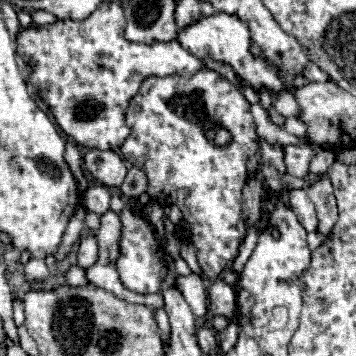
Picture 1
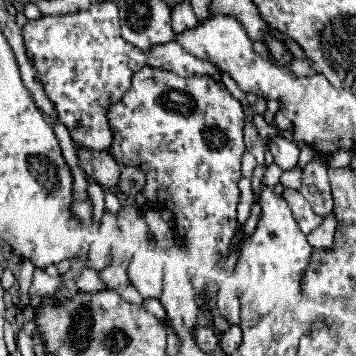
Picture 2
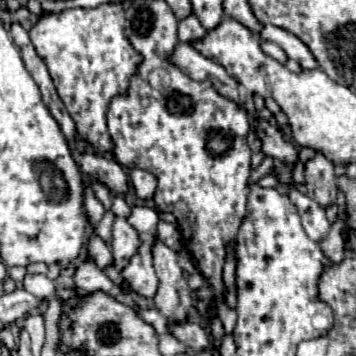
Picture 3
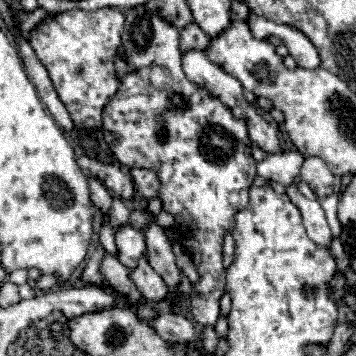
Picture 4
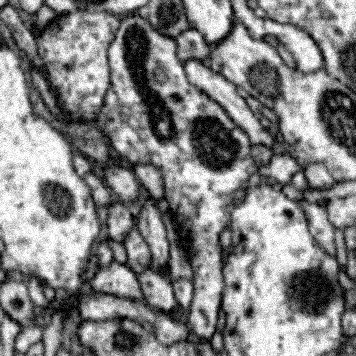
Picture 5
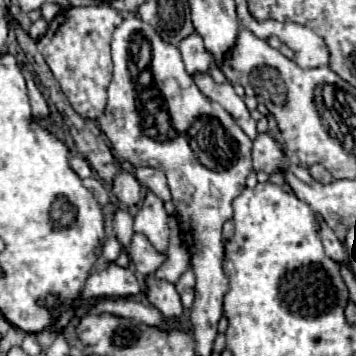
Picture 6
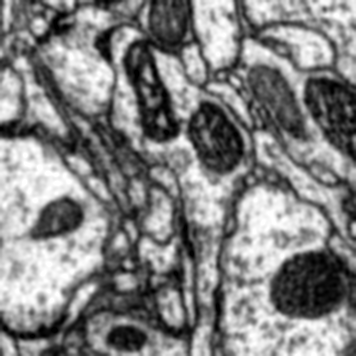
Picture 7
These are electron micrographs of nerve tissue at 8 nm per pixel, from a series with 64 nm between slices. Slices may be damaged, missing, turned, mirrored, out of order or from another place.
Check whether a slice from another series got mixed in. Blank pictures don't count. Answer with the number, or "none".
none

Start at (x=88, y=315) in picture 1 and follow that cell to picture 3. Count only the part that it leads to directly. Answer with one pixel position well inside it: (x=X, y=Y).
(x=97, y=324)

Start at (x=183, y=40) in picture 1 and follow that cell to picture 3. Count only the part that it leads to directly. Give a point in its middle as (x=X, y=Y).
(x=311, y=98)

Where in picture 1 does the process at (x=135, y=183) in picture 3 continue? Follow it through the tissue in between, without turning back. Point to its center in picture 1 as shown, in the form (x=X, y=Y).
(x=137, y=183)

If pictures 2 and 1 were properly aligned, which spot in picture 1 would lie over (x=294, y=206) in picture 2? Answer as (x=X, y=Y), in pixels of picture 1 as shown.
(x=300, y=208)

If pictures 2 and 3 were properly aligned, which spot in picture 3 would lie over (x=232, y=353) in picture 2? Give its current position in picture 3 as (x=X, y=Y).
(x=231, y=355)

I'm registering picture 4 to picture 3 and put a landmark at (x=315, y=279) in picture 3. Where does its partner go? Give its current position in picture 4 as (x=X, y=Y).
(x=315, y=277)

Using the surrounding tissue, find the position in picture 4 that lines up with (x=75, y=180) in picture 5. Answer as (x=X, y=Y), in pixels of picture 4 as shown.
(x=78, y=182)

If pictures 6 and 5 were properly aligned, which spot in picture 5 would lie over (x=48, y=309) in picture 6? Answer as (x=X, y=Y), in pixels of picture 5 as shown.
(x=54, y=312)

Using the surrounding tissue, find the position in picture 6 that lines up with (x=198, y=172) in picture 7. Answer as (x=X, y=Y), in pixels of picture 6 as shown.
(x=193, y=175)

